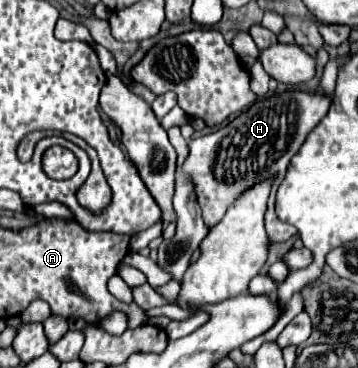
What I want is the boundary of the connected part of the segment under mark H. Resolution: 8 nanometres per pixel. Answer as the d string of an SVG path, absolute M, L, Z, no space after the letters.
M297 90L273 94L271 98L255 102L247 112L239 114L225 128L219 128L217 132L199 138L191 138L189 156L183 162L181 170L193 184L207 228L213 228L217 226L217 222L221 222L225 210L231 206L233 200L237 200L241 192L249 190L249 186L255 186L257 182L265 182L265 178L273 178L269 206L265 212L267 238L271 242L287 242L291 236L297 234L291 224L285 224L275 216L275 192L285 176L289 160L301 148L307 134L327 114L329 102L331 100L323 94L305 94Z

